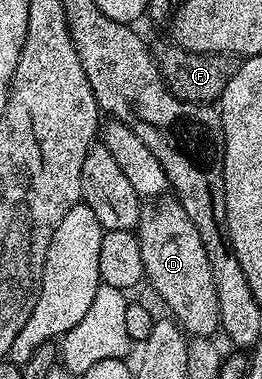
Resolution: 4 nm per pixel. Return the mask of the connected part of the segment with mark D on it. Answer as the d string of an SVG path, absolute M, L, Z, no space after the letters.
M165 194L159 198L152 198L141 207L140 221L136 223L134 233L138 242L141 244L142 266L147 283L152 283L152 288L158 295L164 299L164 304L169 308L171 315L177 324L184 329L185 333L192 338L212 338L220 332L220 315L218 314L218 290L214 286L214 274L210 270L210 258L206 258L206 246L202 246L202 238L198 238L198 230L194 230L194 222L190 222L190 218L186 214L186 210L182 210L179 200L171 195Z

